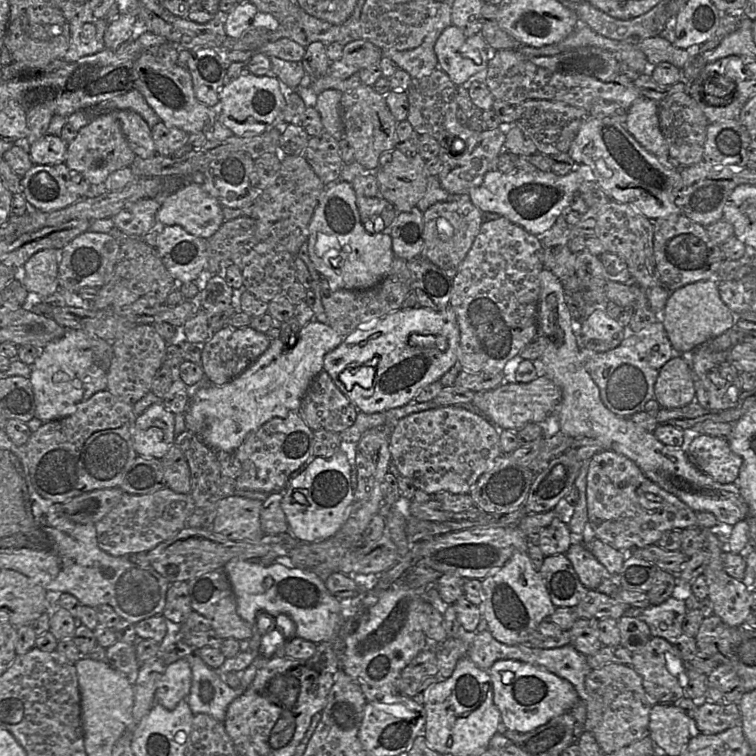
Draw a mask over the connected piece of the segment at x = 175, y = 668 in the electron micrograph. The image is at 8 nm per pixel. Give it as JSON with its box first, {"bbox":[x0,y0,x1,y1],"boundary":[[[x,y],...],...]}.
{"bbox":[155,659,192,710],"boundary":[[[179,659],[168,666],[159,682],[159,686],[155,693],[156,701],[168,710],[173,710],[177,707],[179,702],[186,699],[191,688],[192,673],[191,667],[187,660]]]}

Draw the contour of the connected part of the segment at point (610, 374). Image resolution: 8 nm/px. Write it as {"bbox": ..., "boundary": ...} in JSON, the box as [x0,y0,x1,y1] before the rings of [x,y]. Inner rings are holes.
{"bbox":[579,320,681,418],"boundary":[[[659,320],[648,325],[635,335],[625,337],[614,349],[606,352],[595,352],[581,347],[579,350],[580,361],[589,373],[600,391],[600,397],[604,405],[613,413],[624,418],[630,418],[633,414],[644,411],[645,404],[654,398],[654,385],[661,367],[675,356],[681,356],[676,352],[665,332],[662,322]]]}

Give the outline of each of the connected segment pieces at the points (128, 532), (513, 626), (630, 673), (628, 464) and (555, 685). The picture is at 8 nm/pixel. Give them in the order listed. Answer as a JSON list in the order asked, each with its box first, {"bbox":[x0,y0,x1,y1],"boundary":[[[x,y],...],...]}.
[{"bbox":[94,487,196,556],"boundary":[[[168,487],[143,495],[124,493],[120,502],[94,524],[98,545],[113,556],[148,552],[158,544],[174,537],[185,527],[187,519],[196,510],[190,493],[176,493]]]},{"bbox":[478,541,556,645],"boundary":[[[530,541],[526,552],[515,552],[501,568],[482,580],[482,603],[478,607],[497,641],[507,645],[527,644],[537,626],[553,614],[556,607],[539,573],[544,558],[537,543]]]},{"bbox":[584,663,652,753],"boundary":[[[609,663],[592,669],[585,678],[586,720],[584,731],[590,732],[603,753],[613,753],[641,738],[648,736],[652,700],[646,693],[641,676],[631,665]]]},{"bbox":[586,450,698,552],"boundary":[[[602,450],[589,460],[586,497],[588,522],[595,537],[624,552],[656,544],[668,530],[698,526],[693,509],[649,480],[633,461],[612,450]]]},{"bbox":[487,660,579,733],"boundary":[[[498,660],[487,672],[501,721],[507,729],[518,733],[531,732],[552,718],[568,713],[579,701],[579,696],[569,681],[542,667],[517,660]]]}]

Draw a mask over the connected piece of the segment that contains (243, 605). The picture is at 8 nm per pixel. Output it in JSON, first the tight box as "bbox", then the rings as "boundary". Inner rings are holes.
{"bbox":[223,559,341,644],"boundary":[[[242,559],[230,560],[223,571],[231,583],[238,615],[252,628],[256,623],[259,625],[259,613],[268,614],[268,617],[260,618],[260,624],[265,628],[276,622],[278,614],[286,614],[295,624],[295,637],[319,644],[336,635],[341,602],[329,592],[324,580],[312,571],[289,568],[279,563],[263,566]]]}

